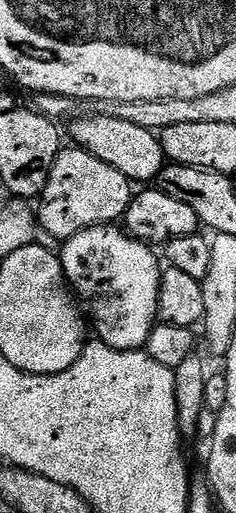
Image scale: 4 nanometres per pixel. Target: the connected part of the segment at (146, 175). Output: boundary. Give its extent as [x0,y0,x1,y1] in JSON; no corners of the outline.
[72,115,167,183]

